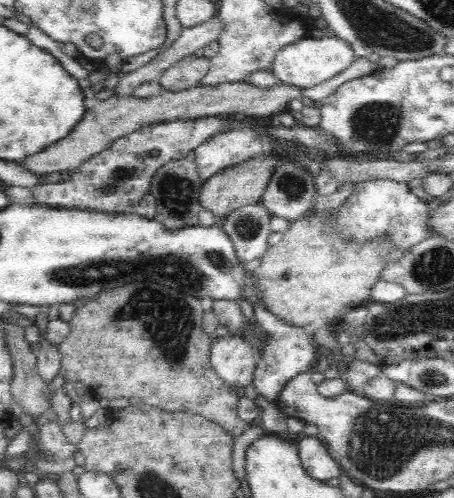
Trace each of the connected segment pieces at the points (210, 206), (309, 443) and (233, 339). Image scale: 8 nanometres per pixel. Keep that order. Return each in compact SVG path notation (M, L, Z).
M268 153L263 157L236 163L220 173L216 173L210 178L206 178L200 186L200 204L202 209L209 210L215 222L220 222L223 218L232 214L236 209L248 206L258 205L261 202L261 196L274 172L274 166L279 162L272 157L274 153Z
M301 434L297 444L298 457L309 478L325 482L341 476L337 462L328 454L318 437Z
M227 335L222 340L214 339L210 365L214 373L226 385L235 390L252 387L258 353L238 335Z

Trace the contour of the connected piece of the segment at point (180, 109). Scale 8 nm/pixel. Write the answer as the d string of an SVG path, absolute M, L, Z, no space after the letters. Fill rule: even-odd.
M278 80L272 86L254 86L248 81L222 82L214 86L192 86L184 90L162 90L156 96L138 98L133 94L128 96L112 96L104 100L98 100L94 108L87 110L83 119L68 134L67 138L59 140L56 144L45 148L38 154L33 154L24 159L24 166L30 171L42 176L53 172L63 172L82 166L103 150L125 135L142 130L144 126L151 124L174 122L180 119L195 119L220 116L220 114L232 114L242 112L245 115L276 116L296 98L302 98L302 90L299 86L288 84Z

